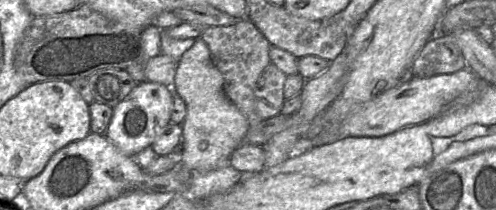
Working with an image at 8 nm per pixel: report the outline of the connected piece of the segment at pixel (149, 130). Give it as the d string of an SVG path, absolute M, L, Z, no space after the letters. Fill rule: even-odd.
M147 80L137 83L129 95L113 108L113 115L105 132L106 137L121 152L134 157L151 146L171 122L173 97L171 86Z

